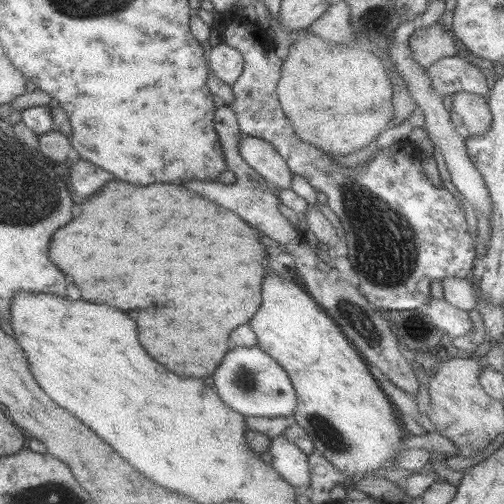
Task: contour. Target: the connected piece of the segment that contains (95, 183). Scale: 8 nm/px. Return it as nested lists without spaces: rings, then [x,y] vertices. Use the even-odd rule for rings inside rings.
[[[79,159],[70,167],[70,184],[72,184],[72,190],[86,198],[86,196],[92,196],[96,194],[106,182],[114,180],[114,176],[106,170],[102,170],[98,166],[92,164],[88,160]]]

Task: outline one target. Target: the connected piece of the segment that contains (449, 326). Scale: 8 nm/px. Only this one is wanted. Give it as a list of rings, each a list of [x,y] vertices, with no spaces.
[[[430,297],[424,311],[438,328],[452,338],[464,336],[473,329],[468,311],[456,308],[444,299]]]

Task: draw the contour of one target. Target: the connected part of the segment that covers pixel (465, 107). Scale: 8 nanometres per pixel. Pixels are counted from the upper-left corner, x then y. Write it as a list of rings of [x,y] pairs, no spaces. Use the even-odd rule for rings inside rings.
[[[469,92],[451,94],[453,111],[463,120],[466,134],[486,134],[492,124],[492,113],[486,98]]]

